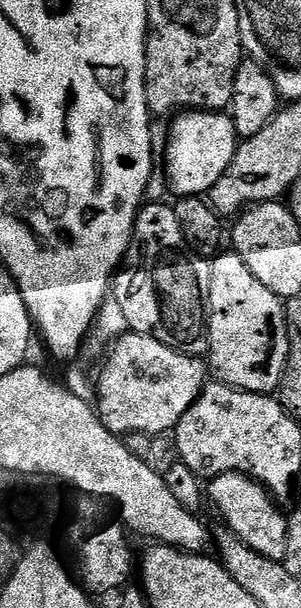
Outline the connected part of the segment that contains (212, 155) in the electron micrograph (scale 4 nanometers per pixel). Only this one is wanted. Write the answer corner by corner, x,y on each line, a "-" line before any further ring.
180,111
171,118
172,130
168,133
168,150
164,153
162,168
167,177
167,188
176,192
177,198
199,198
207,194
222,179
230,159
234,159
238,138
231,116
224,111

